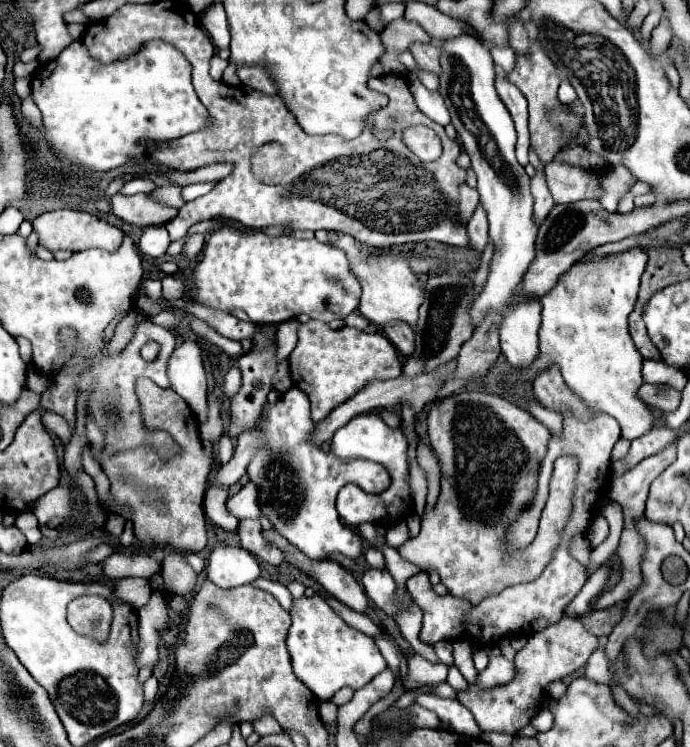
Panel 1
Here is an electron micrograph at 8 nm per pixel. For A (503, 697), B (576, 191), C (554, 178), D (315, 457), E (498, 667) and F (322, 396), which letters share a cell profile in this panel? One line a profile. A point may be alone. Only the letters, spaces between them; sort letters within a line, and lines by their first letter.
A
B C
D
E
F

